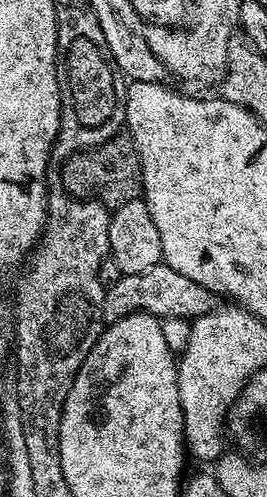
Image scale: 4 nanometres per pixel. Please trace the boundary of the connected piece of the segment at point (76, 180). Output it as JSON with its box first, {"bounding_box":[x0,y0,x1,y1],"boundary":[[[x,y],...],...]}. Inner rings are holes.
{"bounding_box":[59,132,144,211],"boundary":[[[124,132],[87,150],[77,150],[69,158],[64,159],[59,171],[60,183],[67,194],[81,200],[101,202],[109,211],[118,209],[122,204],[137,201],[144,188],[140,153],[136,142]]]}

